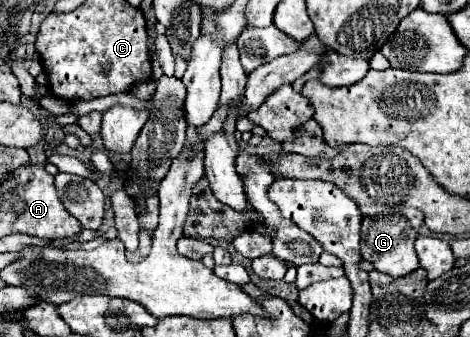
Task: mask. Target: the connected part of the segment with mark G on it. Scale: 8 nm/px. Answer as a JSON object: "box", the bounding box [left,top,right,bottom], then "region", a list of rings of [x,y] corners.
{"box":[360,207,424,277],"region":[[[390,207],[380,215],[366,215],[362,221],[362,239],[360,239],[360,255],[364,261],[370,261],[372,267],[390,277],[404,277],[410,271],[418,269],[418,257],[414,253],[414,241],[418,237],[418,229],[424,223],[424,217],[414,207]]]}

